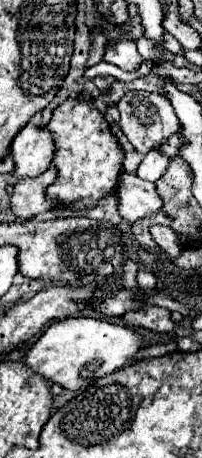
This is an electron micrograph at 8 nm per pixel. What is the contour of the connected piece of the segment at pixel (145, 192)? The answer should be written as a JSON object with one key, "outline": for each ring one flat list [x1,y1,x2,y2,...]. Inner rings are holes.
{"outline":[[122,172,118,188,118,212,124,220,136,222,162,210,162,198,152,182,140,180,136,174]]}

